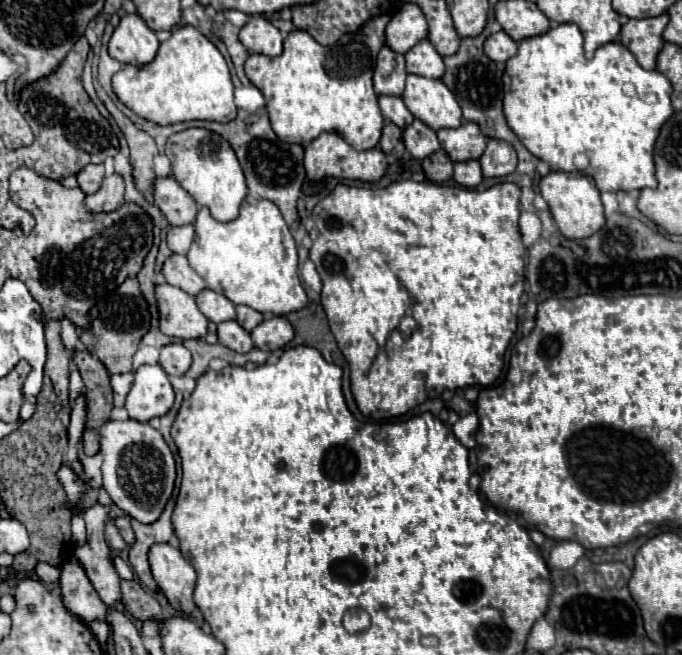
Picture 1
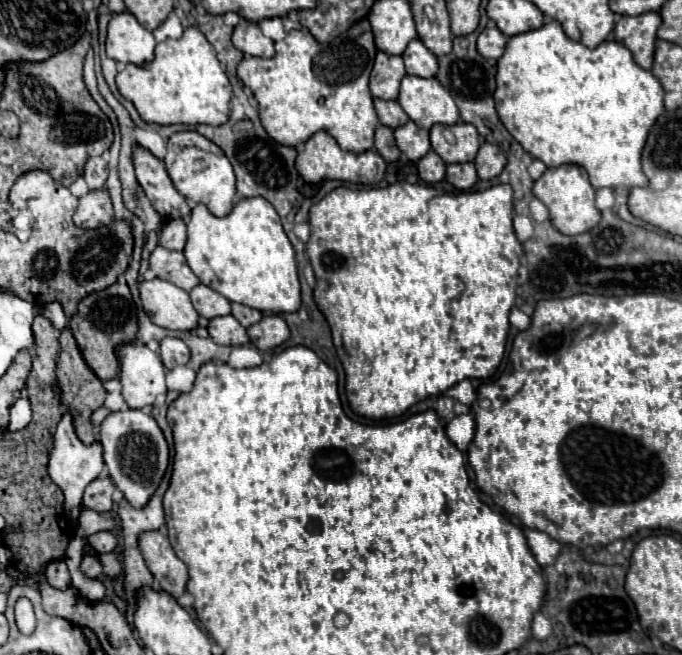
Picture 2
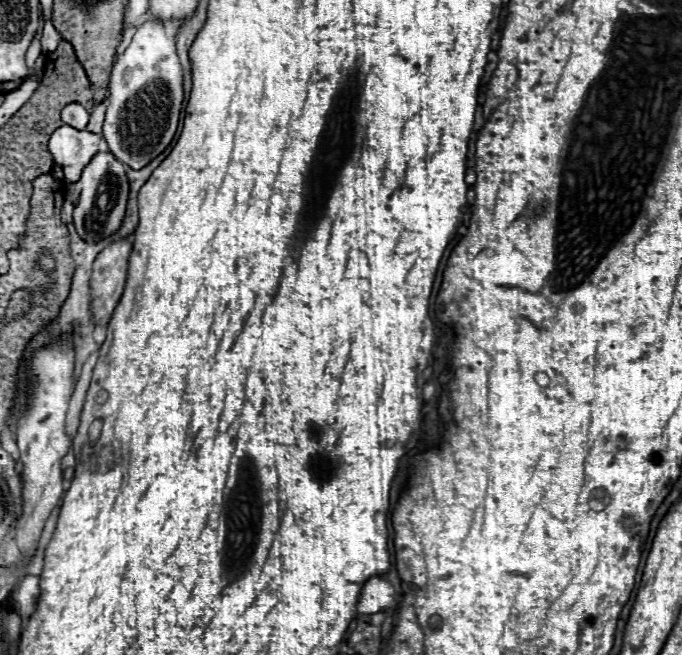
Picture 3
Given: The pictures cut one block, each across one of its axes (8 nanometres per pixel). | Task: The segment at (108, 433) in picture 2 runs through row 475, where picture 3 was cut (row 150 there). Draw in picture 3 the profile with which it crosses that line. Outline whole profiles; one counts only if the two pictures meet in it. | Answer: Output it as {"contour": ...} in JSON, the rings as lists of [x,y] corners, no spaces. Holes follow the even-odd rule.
{"contour":[[[150,18],[134,34],[124,54],[114,60],[108,82],[110,106],[104,120],[104,138],[110,152],[122,164],[138,170],[160,156],[172,142],[180,108],[182,108],[182,66],[176,56],[176,36],[168,32],[168,26],[156,18]]]}

